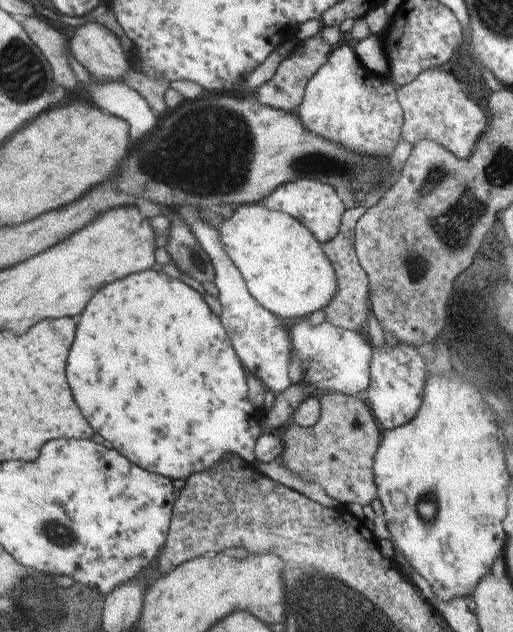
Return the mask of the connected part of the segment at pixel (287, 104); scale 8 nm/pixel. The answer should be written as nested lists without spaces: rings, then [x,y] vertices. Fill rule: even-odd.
[[[321,33],[308,38],[295,47],[293,54],[283,60],[279,65],[278,71],[269,82],[262,84],[258,88],[258,99],[266,105],[287,112],[293,112],[299,108],[303,102],[306,86],[309,81],[321,70],[321,67],[327,64],[333,48],[329,43],[324,41]]]

